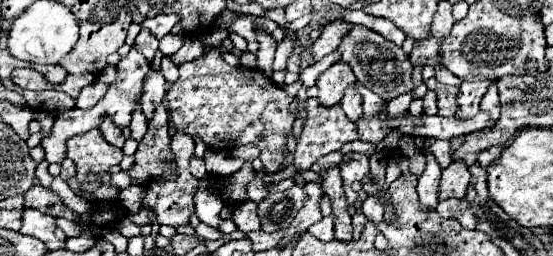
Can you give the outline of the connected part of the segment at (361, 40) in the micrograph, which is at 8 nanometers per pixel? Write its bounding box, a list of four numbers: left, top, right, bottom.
[339,25,413,101]

